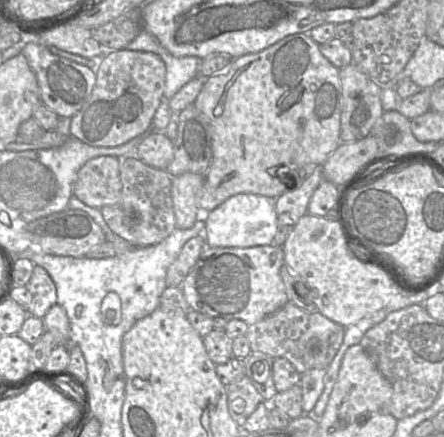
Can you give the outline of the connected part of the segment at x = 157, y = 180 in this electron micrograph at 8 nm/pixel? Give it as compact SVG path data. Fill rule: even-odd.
M135 154L120 160L122 199L115 205L100 208L103 218L113 233L135 247L160 243L176 228L172 199L172 176L166 169L152 167Z

